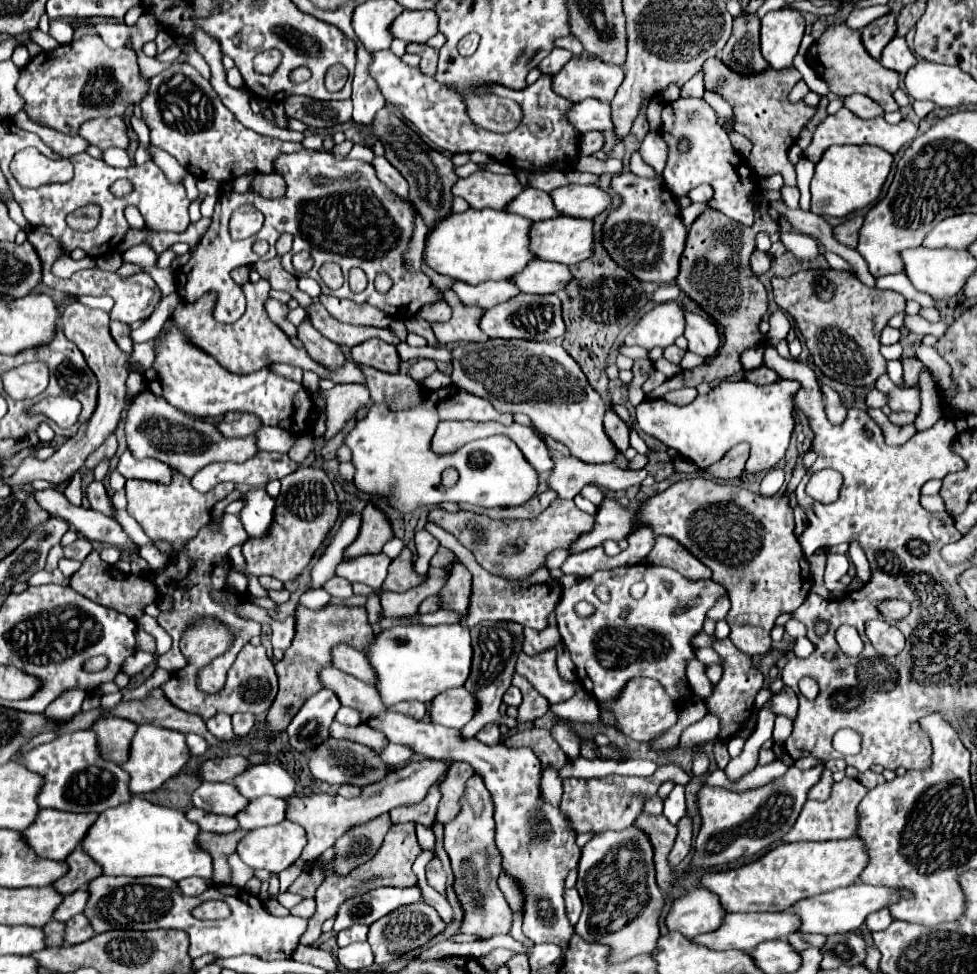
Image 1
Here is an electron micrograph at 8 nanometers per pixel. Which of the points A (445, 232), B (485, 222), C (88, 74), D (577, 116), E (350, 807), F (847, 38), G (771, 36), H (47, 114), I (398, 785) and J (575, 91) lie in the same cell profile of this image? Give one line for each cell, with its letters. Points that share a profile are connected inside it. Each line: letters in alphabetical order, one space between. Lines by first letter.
A B
C H
D
E I
F
G
J

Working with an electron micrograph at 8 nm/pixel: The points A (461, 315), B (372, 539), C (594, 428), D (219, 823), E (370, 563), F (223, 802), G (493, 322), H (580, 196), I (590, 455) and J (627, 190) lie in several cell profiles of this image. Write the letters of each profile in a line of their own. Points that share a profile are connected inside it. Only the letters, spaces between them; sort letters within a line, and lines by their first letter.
A
B
C I
D
E
F
G
H
J

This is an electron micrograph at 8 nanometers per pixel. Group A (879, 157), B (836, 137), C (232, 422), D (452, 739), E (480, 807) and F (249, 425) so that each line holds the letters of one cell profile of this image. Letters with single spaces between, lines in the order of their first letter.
A
B
C F
D
E

